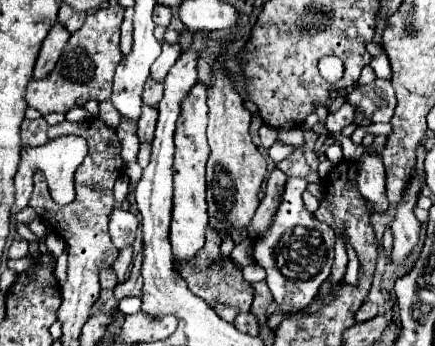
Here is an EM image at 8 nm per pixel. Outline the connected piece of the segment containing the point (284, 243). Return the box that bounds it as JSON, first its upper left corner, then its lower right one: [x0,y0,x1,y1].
[254,177,334,313]

